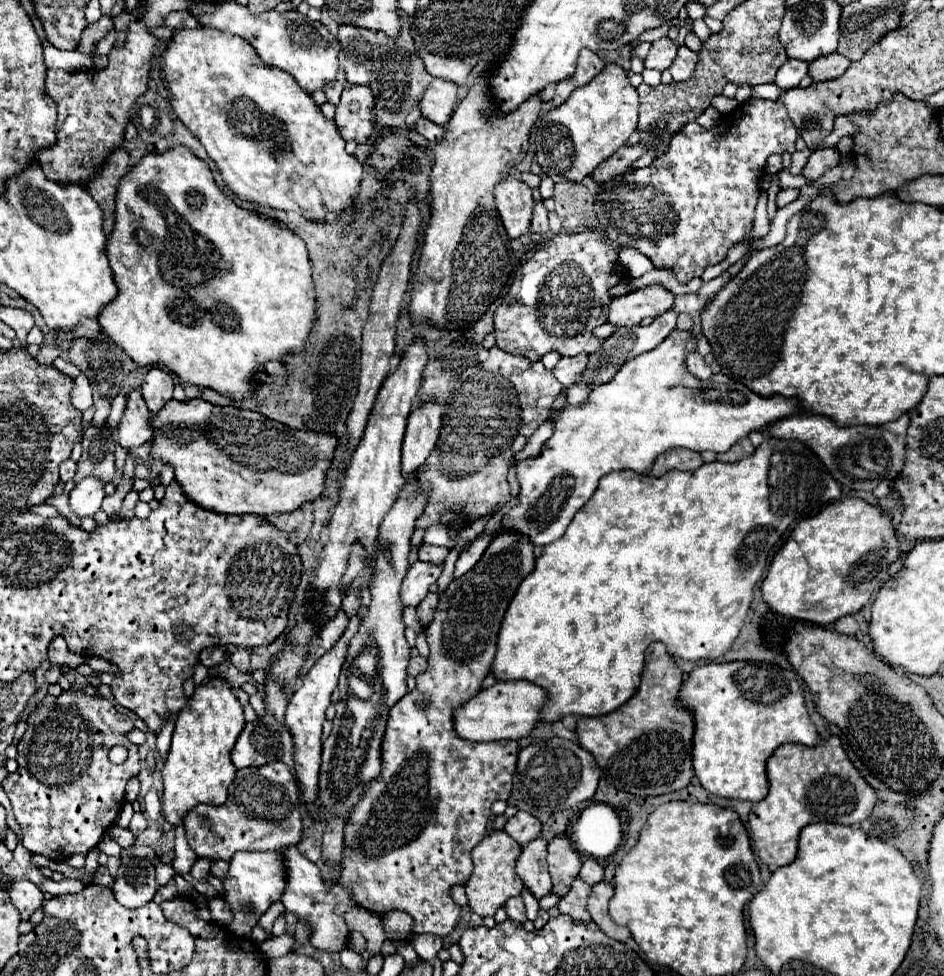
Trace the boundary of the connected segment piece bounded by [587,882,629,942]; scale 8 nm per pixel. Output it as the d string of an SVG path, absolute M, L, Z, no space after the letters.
M599 882L593 886L589 898L587 898L587 912L591 914L591 920L613 940L625 942L629 938L629 930L623 926L617 926L607 912L607 904L613 896L613 886L607 882Z

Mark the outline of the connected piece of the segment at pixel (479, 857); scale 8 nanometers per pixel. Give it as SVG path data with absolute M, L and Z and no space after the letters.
M493 830L489 832L475 848L473 848L473 874L465 882L465 894L469 900L469 908L479 916L493 916L499 906L503 906L511 896L519 896L523 890L523 882L515 872L515 860L521 852L521 846L505 832Z

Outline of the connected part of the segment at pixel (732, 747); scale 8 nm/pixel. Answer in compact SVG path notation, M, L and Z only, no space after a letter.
M763 662L701 664L685 678L677 706L693 714L693 772L713 796L759 802L769 790L765 762L773 750L787 742L817 744L817 730L807 714L797 674L781 666Z

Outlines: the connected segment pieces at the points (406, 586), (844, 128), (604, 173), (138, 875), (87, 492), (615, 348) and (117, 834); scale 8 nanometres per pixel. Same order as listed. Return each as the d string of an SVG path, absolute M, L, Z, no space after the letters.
M415 562L403 584L401 584L401 602L403 606L417 606L429 592L429 586L437 582L437 578L441 576L441 568L439 566L433 566L433 564L427 564L427 562Z
M839 116L835 118L835 128L829 134L829 138L825 138L823 146L835 146L841 136L853 136L853 132L855 132L855 126L851 124L851 120L847 116Z
M643 142L639 144L627 144L623 148L619 148L611 158L607 158L605 162L601 162L595 172L593 172L593 178L597 182L605 182L607 178L613 178L617 174L623 174L631 168L631 164L647 150L647 146Z
M141 858L125 860L119 866L117 878L113 882L113 890L115 890L115 898L119 900L119 904L127 908L145 906L149 900L153 900L157 892L153 864Z
M83 478L69 494L69 506L77 518L95 516L101 508L101 500L105 498L103 482L97 478Z
M667 310L665 314L657 316L649 326L631 326L631 328L617 328L609 338L603 340L603 346L595 352L595 354L589 354L589 362L587 362L587 370L579 376L579 382L577 384L583 384L583 386L599 386L603 382L609 382L615 372L631 358L643 354L643 352L649 352L653 350L659 342L663 342L673 330L675 330L675 322L677 322L677 312L673 310Z
M113 826L113 828L111 828L111 838L113 838L121 848L129 848L129 846L133 846L133 842L135 842L135 834L131 834L131 830L119 828L119 826Z

